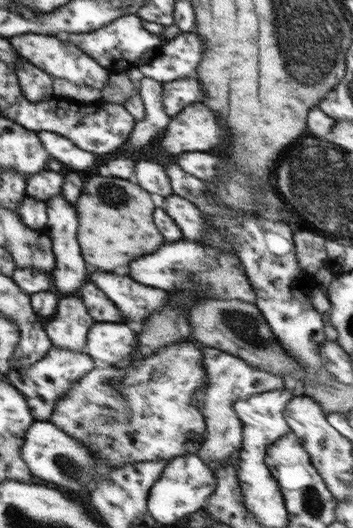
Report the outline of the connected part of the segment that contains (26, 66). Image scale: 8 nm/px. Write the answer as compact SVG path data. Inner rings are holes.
M23 59L16 66L16 75L20 82L20 89L31 102L41 103L53 97L53 77L27 59Z

